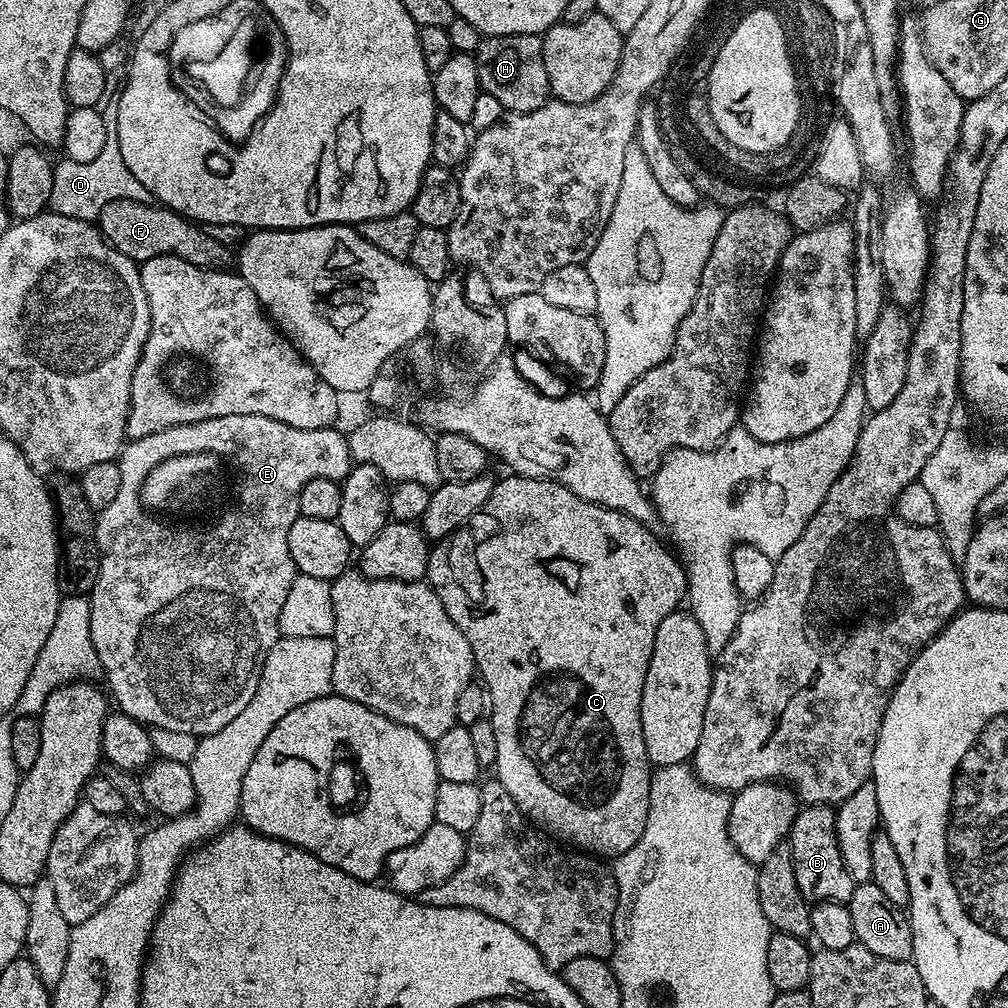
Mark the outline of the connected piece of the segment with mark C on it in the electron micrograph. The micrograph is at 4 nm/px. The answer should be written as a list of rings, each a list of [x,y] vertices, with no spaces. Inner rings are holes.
[[[508,474],[505,480],[497,479],[490,498],[486,498],[486,502],[463,528],[453,532],[447,540],[439,541],[428,553],[427,583],[438,594],[454,626],[458,626],[466,642],[470,642],[475,671],[481,676],[479,679],[486,689],[494,738],[498,742],[495,779],[506,786],[510,798],[514,798],[533,825],[539,826],[549,837],[597,858],[615,858],[626,854],[626,850],[630,850],[630,846],[642,838],[642,830],[646,830],[654,765],[648,761],[646,742],[642,738],[642,686],[646,682],[646,670],[654,650],[658,626],[662,626],[662,618],[681,607],[688,590],[685,565],[660,545],[659,538],[652,531],[649,525],[639,524],[615,508],[604,508],[583,500],[553,480]]]

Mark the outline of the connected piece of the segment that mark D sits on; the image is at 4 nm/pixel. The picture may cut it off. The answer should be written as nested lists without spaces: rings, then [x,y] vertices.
[[[108,82],[105,86],[104,97],[98,105],[103,122],[106,124],[106,144],[100,151],[98,158],[90,162],[78,162],[69,158],[62,159],[61,164],[53,167],[54,190],[50,190],[50,202],[48,208],[53,212],[62,214],[66,218],[78,218],[89,222],[99,221],[102,210],[110,206],[115,200],[133,200],[143,204],[153,203],[150,190],[130,174],[130,166],[122,158],[122,150],[118,142],[118,110],[120,109],[119,83]]]

